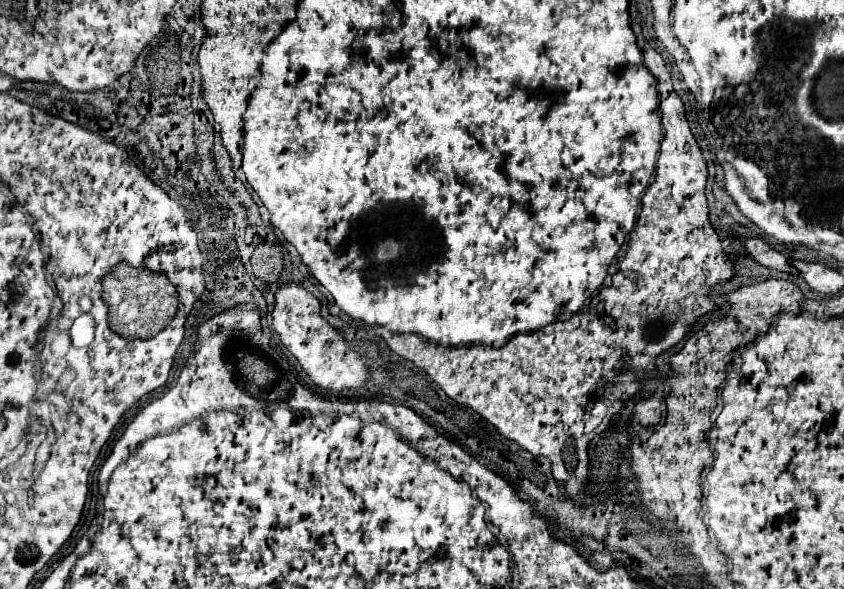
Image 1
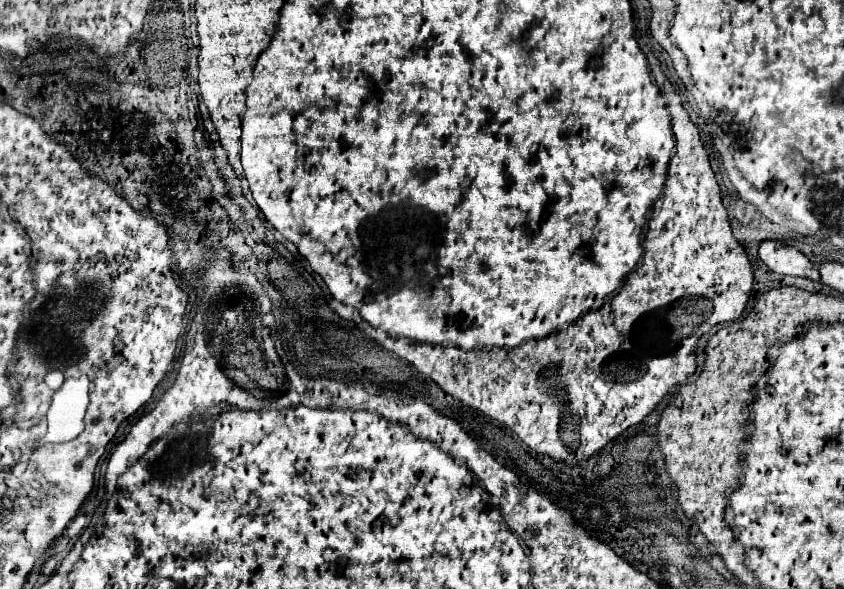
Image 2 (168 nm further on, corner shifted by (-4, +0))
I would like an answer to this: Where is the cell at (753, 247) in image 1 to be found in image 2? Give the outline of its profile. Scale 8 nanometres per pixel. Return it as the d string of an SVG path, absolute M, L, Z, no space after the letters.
M762 242L760 244L760 260L778 274L802 276L810 280L820 280L818 268L794 246L786 246L782 242Z

